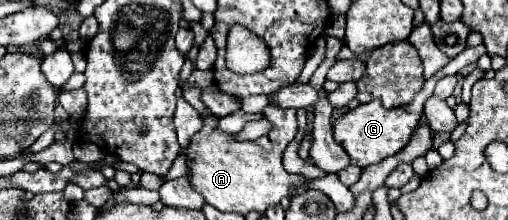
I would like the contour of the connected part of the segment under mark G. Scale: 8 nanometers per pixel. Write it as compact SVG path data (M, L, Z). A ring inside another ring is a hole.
M484 44L480 46L474 46L474 48L468 48L464 50L460 56L456 56L448 66L444 66L432 80L426 82L426 86L414 96L414 100L406 106L398 106L398 108L384 108L380 100L372 100L368 104L360 104L356 110L350 110L346 112L340 120L336 120L334 124L334 138L338 144L342 144L342 148L348 152L350 160L354 166L360 166L360 168L366 168L366 166L372 166L372 164L378 164L382 162L384 158L388 156L394 156L396 152L400 152L412 138L412 134L416 132L418 124L420 124L420 118L422 118L422 104L424 100L432 94L434 90L434 82L440 78L440 76L446 76L446 74L456 74L460 72L464 66L468 64L476 64L476 60L486 54L486 48Z

